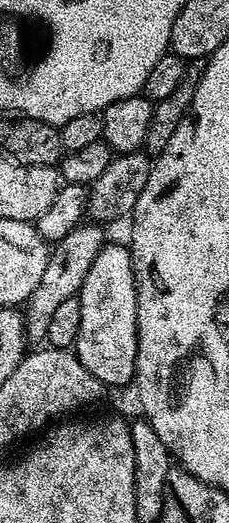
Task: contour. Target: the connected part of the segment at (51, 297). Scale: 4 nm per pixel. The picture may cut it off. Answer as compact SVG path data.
M83 224L77 226L72 232L68 232L64 240L53 243L44 276L40 279L40 284L36 285L36 290L24 303L26 337L31 343L38 344L45 339L52 315L60 304L64 304L64 300L78 297L84 278L88 276L89 269L92 268L92 262L102 251L104 239L102 239L101 228L103 227L98 224Z

